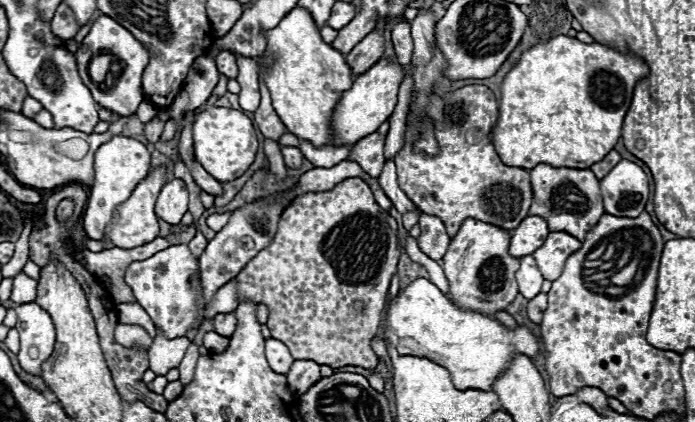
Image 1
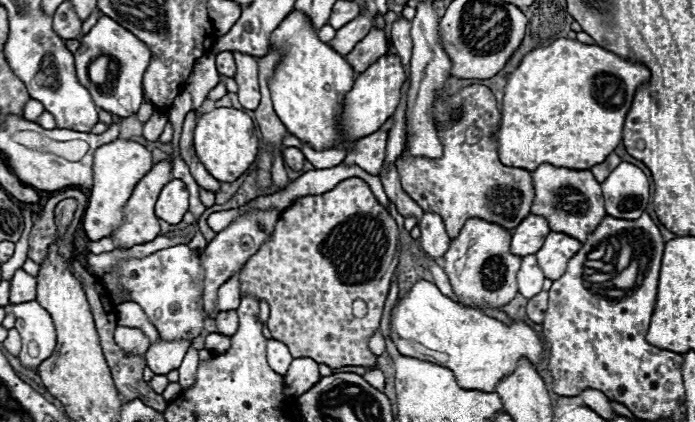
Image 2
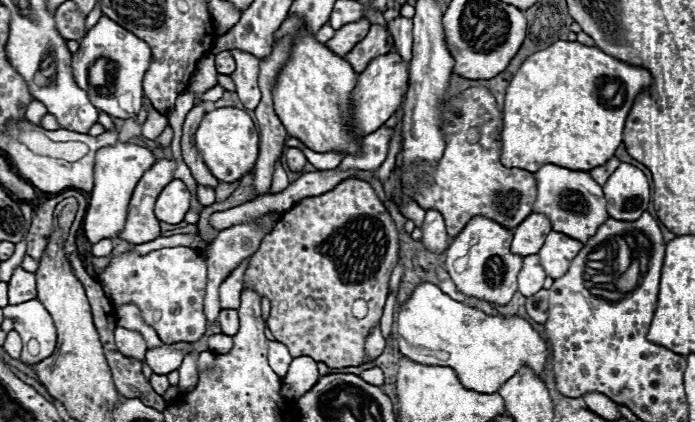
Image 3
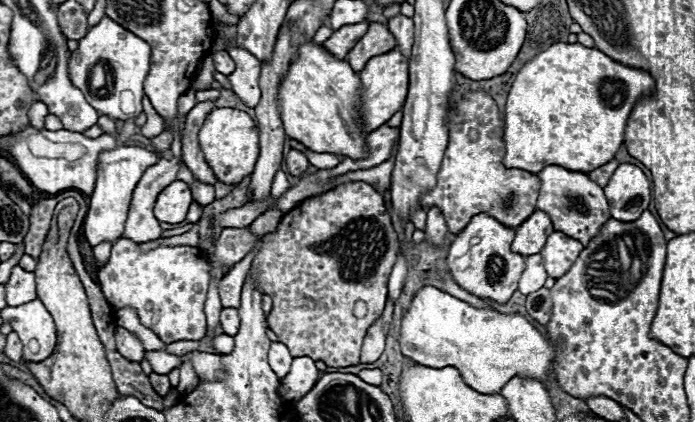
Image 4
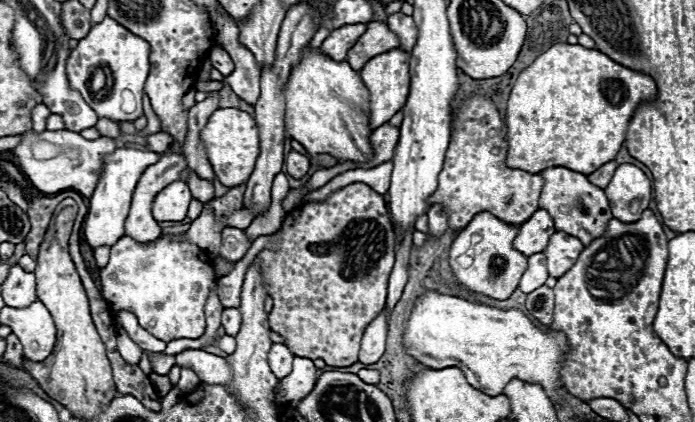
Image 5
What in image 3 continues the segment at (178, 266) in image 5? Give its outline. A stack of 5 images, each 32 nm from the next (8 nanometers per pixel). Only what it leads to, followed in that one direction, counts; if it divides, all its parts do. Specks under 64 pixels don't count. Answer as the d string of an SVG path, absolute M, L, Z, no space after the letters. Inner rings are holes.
M120 242L114 252L114 260L112 264L100 274L100 282L102 288L106 292L106 296L112 300L114 306L122 306L122 304L136 304L142 310L142 316L146 320L146 324L150 324L158 336L162 338L162 342L172 344L172 342L194 342L198 340L204 332L206 332L206 316L202 312L202 300L204 300L204 286L206 286L206 266L202 260L202 254L198 250L192 250L188 246L174 246L174 248L162 248L162 250L154 250L146 256L136 256L130 254L134 246Z

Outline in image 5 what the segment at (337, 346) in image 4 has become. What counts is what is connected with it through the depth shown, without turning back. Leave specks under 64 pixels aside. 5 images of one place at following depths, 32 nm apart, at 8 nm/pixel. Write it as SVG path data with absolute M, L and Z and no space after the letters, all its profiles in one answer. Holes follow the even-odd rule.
M354 182L328 194L320 202L304 202L286 214L278 238L278 250L264 248L256 256L266 292L274 300L274 308L268 314L272 332L286 340L294 356L322 358L328 366L336 368L356 364L366 326L384 310L386 284L398 246L382 194L368 184ZM360 304L364 306L364 314L356 314Z

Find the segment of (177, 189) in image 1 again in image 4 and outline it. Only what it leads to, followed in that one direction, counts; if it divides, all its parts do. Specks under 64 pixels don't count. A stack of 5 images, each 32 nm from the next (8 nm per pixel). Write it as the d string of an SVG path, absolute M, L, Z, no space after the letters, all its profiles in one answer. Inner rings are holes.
M174 180L172 184L166 186L166 190L162 194L158 194L156 206L154 206L154 216L160 222L178 224L186 218L190 202L192 202L192 194L190 194L188 184L184 184L182 180Z

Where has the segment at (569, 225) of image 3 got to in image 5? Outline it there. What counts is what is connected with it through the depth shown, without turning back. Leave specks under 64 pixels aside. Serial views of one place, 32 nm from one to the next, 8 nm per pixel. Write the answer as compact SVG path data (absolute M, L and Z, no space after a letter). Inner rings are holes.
M560 166L546 168L540 172L540 176L544 178L544 186L542 186L538 208L546 210L552 216L556 230L572 234L574 238L580 238L584 246L588 246L592 238L598 238L600 234L604 234L604 226L612 220L612 212L602 188L592 184L584 174L568 168L560 168Z

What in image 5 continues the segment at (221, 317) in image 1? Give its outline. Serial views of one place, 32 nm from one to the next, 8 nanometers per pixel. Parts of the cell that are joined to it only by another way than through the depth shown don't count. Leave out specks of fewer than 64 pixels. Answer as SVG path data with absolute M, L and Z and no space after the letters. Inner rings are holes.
M226 308L222 312L222 328L228 336L236 336L240 330L240 324L242 324L242 316L236 308Z

